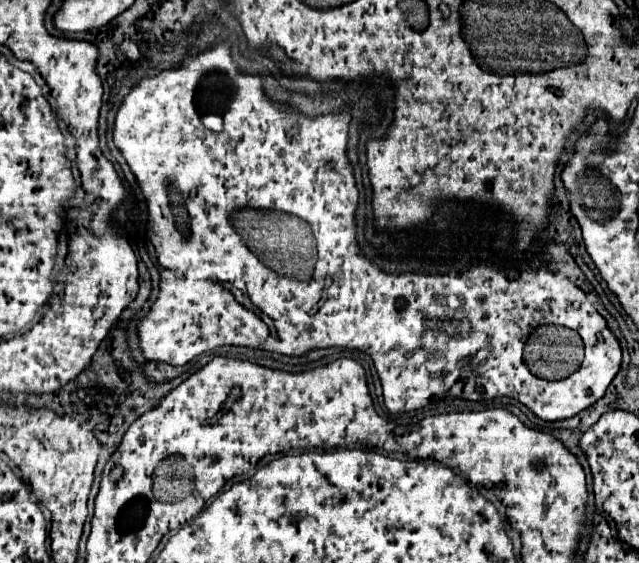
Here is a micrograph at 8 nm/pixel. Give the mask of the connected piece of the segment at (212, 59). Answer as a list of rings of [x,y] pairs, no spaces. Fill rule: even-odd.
[[[220,43],[216,47],[212,47],[210,51],[204,51],[200,53],[198,57],[194,59],[186,59],[180,63],[178,69],[174,71],[166,71],[166,73],[160,73],[156,77],[144,77],[132,91],[130,95],[122,101],[118,113],[116,113],[116,121],[114,121],[114,143],[116,147],[122,151],[124,159],[128,161],[132,173],[136,175],[138,183],[140,183],[140,189],[148,201],[148,225],[152,227],[154,221],[162,221],[162,231],[158,237],[154,237],[154,247],[156,247],[156,259],[158,259],[158,265],[162,267],[162,281],[160,281],[160,295],[156,299],[156,303],[152,305],[150,313],[140,321],[138,325],[138,333],[140,333],[140,347],[144,351],[144,357],[150,359],[150,361],[166,361],[170,365],[186,365],[190,359],[194,359],[196,355],[204,353],[204,351],[213,351],[217,347],[224,345],[242,346],[249,347],[252,349],[264,349],[264,351],[272,351],[272,353],[280,353],[280,355],[294,355],[294,337],[298,337],[298,333],[302,333],[302,349],[298,349],[298,355],[310,351],[310,349],[320,349],[320,347],[342,347],[351,348],[354,350],[364,351],[372,357],[372,361],[376,363],[376,371],[380,375],[380,381],[382,381],[382,389],[384,389],[384,403],[388,407],[390,413],[400,413],[400,411],[414,411],[414,409],[420,409],[420,407],[426,407],[434,396],[448,391],[458,379],[464,381],[464,387],[462,387],[462,397],[464,399],[472,399],[472,401],[480,401],[480,399],[494,399],[494,397],[512,397],[520,403],[524,403],[530,411],[534,411],[540,419],[544,421],[558,421],[558,419],[568,419],[568,417],[574,417],[578,415],[580,411],[584,411],[586,407],[594,405],[608,389],[608,385],[612,383],[612,379],[616,377],[616,373],[620,371],[620,365],[622,365],[622,347],[618,343],[618,339],[614,337],[614,333],[608,329],[606,325],[606,319],[598,313],[598,309],[588,301],[586,293],[576,287],[568,277],[564,277],[562,273],[552,272],[547,265],[544,265],[537,269],[523,270],[520,273],[518,279],[510,279],[506,275],[506,271],[502,269],[494,269],[494,267],[486,267],[486,265],[480,265],[480,267],[472,267],[468,269],[466,273],[462,275],[386,275],[382,273],[380,269],[372,267],[362,255],[358,255],[358,247],[356,247],[356,229],[354,229],[354,211],[356,211],[356,205],[358,205],[358,189],[356,189],[356,183],[354,183],[354,175],[352,175],[352,167],[348,163],[348,157],[346,157],[346,143],[348,143],[348,123],[350,123],[350,115],[348,111],[344,109],[340,115],[324,115],[324,117],[316,117],[316,119],[308,119],[308,117],[298,117],[298,133],[294,133],[292,137],[292,131],[286,131],[284,127],[268,127],[272,125],[272,117],[276,109],[262,109],[262,111],[256,111],[256,87],[262,87],[262,81],[260,77],[246,77],[238,71],[236,63],[232,61],[230,57],[230,45],[228,43]],[[208,113],[216,113],[224,119],[224,129],[222,131],[210,131],[202,125],[202,115],[208,115]],[[170,189],[174,189],[180,197],[184,197],[184,205],[186,205],[186,211],[190,215],[190,233],[184,235],[178,227],[176,227],[176,215],[172,213],[172,201],[170,201]],[[244,207],[254,207],[254,209],[276,209],[276,211],[284,211],[288,215],[296,215],[300,219],[304,219],[306,223],[310,223],[312,227],[312,233],[316,237],[316,247],[318,247],[318,259],[316,259],[316,265],[314,265],[314,273],[308,281],[300,281],[300,279],[290,279],[290,277],[284,277],[284,275],[278,275],[276,271],[272,271],[270,267],[266,267],[256,253],[252,253],[246,243],[240,239],[240,235],[236,233],[236,229],[232,227],[232,213],[244,209]],[[234,291],[240,291],[240,295],[244,295],[248,299],[248,303],[238,303],[238,295]],[[250,307],[256,307],[260,313],[252,313]],[[548,323],[554,323],[554,325],[566,325],[574,331],[580,333],[582,341],[584,341],[584,347],[586,347],[586,355],[584,355],[584,363],[582,367],[562,379],[562,381],[548,381],[546,379],[540,379],[536,375],[530,373],[530,369],[526,367],[524,363],[524,345],[532,333],[532,329],[536,329],[538,325],[548,325]],[[432,351],[436,351],[448,361],[446,369],[438,371],[438,373],[430,373],[426,369],[426,361],[428,361],[428,355]]]

